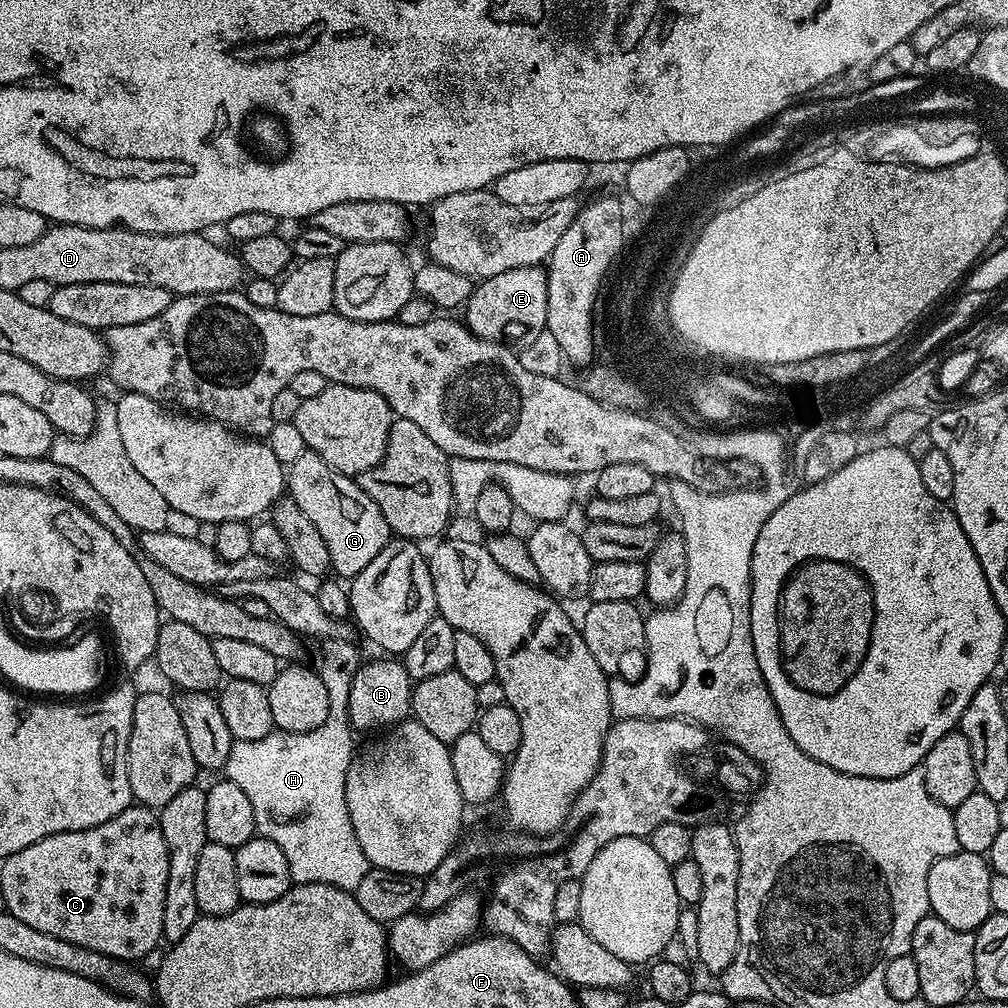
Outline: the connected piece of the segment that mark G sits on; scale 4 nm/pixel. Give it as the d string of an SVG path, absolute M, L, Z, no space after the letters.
M306 451L293 464L287 465L286 492L298 502L302 514L318 526L318 534L322 534L322 542L326 542L326 550L330 550L331 571L337 577L362 574L388 545L390 529L382 510L378 510L378 502L371 500L353 477L334 470L322 462L318 454Z

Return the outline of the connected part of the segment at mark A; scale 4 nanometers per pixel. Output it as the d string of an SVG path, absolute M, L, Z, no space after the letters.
M606 194L585 203L580 213L566 226L566 234L558 238L551 256L546 261L548 297L546 331L558 338L558 346L564 351L564 360L572 364L591 365L594 360L592 347L592 294L597 280L604 272L609 257L620 244L620 221L614 195Z

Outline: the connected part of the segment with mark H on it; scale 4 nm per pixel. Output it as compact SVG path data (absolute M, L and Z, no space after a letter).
M346 640L323 641L322 647L324 647L324 657L321 658L320 664L318 663L318 671L322 678L322 682L326 682L326 690L330 694L330 711L326 716L326 721L322 722L321 726L318 726L315 730L302 732L281 732L279 730L273 730L264 738L255 739L249 742L246 742L245 740L233 741L230 755L227 758L226 766L223 769L225 779L234 782L236 786L241 786L242 790L245 791L246 798L249 798L250 804L254 809L257 833L274 842L275 845L282 850L286 856L287 865L290 866L291 876L295 883L330 884L351 892L355 891L359 882L362 882L362 878L366 876L371 868L371 864L366 858L366 854L362 853L362 846L359 845L358 838L354 834L354 826L350 822L349 810L346 808L345 778L356 748L356 745L354 746L352 740L352 736L354 737L354 729L349 722L350 682L352 681L352 672L350 670L355 669L358 664L358 659L356 660L356 648L354 645L355 643Z

